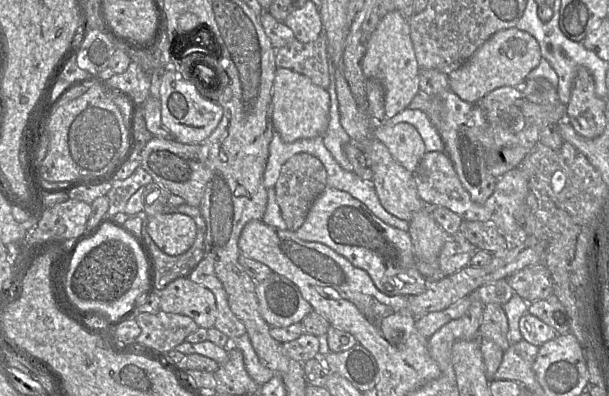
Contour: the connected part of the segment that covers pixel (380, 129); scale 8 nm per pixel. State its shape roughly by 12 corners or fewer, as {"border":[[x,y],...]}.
{"border":[[372,120],[371,134],[411,173],[426,153],[410,123]]}

